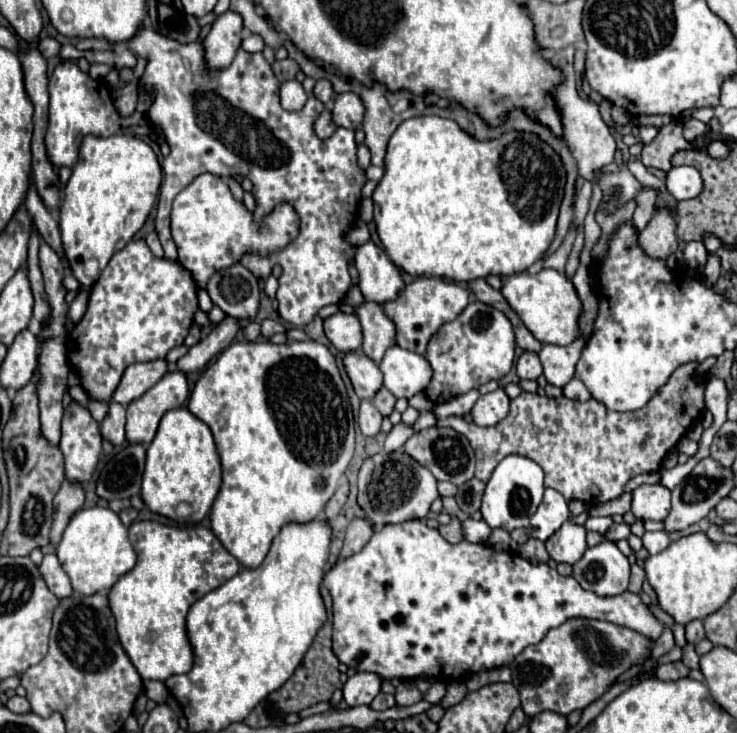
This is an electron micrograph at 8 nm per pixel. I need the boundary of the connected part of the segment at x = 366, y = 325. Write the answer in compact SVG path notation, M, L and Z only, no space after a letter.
M363 302L355 308L355 316L363 328L361 350L375 362L381 362L385 350L395 344L395 326L383 314L377 302Z

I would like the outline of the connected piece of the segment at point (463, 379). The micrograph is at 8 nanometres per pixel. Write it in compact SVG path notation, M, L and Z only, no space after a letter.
M471 302L453 322L447 322L437 330L437 334L433 334L425 350L425 358L431 364L433 378L423 394L433 404L467 394L489 380L501 380L511 370L515 358L515 334L511 322L493 306Z

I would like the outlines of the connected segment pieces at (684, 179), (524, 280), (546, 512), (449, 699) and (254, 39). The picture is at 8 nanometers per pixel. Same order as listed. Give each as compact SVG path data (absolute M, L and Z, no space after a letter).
M673 166L667 172L667 190L677 198L677 200L687 200L695 198L703 190L703 180L699 172L691 166Z
M543 268L535 276L515 274L511 278L503 278L501 292L511 304L511 308L517 312L517 316L523 320L523 324L529 328L529 332L541 344L567 346L581 336L579 318L583 312L583 304L575 292L573 282L565 274L559 274L551 268Z
M553 488L545 490L543 502L531 518L529 534L539 540L547 540L563 522L569 520L569 506L567 500Z
M451 682L451 684L447 686L447 696L441 700L441 704L443 704L445 708L449 708L449 706L457 704L465 694L467 694L467 686L465 686L463 682Z
M253 34L253 36L249 36L249 38L245 38L243 40L243 44L241 44L241 48L245 50L245 52L261 52L263 50L263 40L257 36L257 34Z

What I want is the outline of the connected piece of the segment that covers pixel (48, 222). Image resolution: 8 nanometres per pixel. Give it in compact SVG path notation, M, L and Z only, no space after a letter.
M31 188L27 192L27 200L25 200L31 216L33 216L33 224L37 228L37 232L41 234L41 238L63 258L63 264L67 266L67 260L63 256L63 248L61 248L61 236L59 236L59 224L57 224L57 216L41 202L39 194L35 188Z

